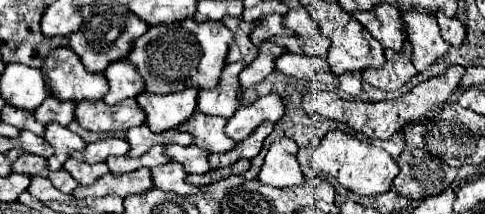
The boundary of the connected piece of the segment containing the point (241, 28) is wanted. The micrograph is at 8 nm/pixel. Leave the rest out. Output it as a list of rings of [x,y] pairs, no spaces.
[[[227,17],[223,19],[223,25],[227,25],[227,29],[233,31],[233,43],[229,45],[225,63],[233,63],[233,61],[241,61],[245,65],[253,63],[257,57],[257,47],[253,47],[253,43],[249,41],[249,33],[253,31],[255,25],[259,25],[259,21],[247,23],[237,17]]]

